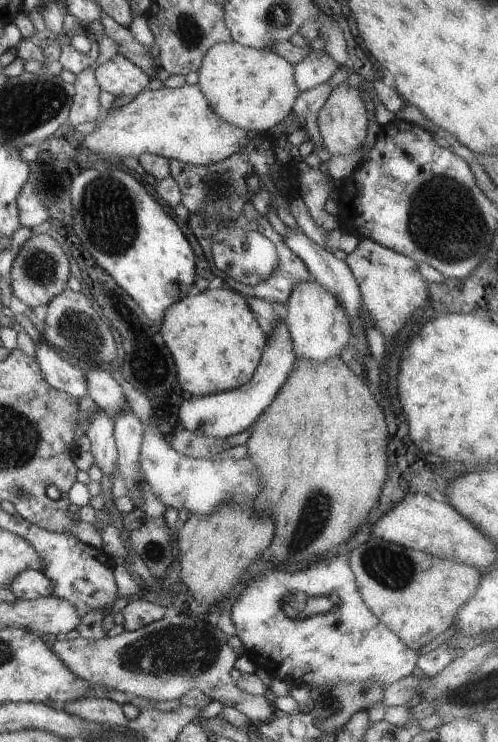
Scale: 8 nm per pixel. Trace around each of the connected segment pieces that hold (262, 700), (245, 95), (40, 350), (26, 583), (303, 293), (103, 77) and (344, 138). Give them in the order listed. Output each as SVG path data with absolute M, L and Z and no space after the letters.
M195 609L184 612L172 612L170 616L162 618L144 628L136 631L125 631L114 638L104 638L104 640L92 641L86 638L76 638L76 640L66 640L61 636L42 636L46 644L54 650L54 654L60 658L60 662L78 678L86 680L91 684L104 684L115 691L124 692L127 695L137 698L149 699L150 701L173 701L182 698L190 690L200 690L204 692L212 701L238 709L245 714L249 721L261 725L271 721L277 716L278 711L274 704L268 701L265 696L253 696L248 692L243 692L238 688L232 679L230 672L235 668L237 660L234 650L228 646L229 636L218 626L212 626L206 619L196 620L194 618Z
M236 42L217 43L204 56L198 74L197 86L208 100L210 110L224 122L256 135L267 134L288 117L300 95L294 82L294 66L286 58Z
M42 336L35 346L40 372L50 387L70 394L79 401L88 396L88 382L86 382L84 369L66 362L56 352L56 348L46 344Z
M26 570L10 582L9 590L18 600L34 600L50 597L54 584L41 572Z
M314 277L308 282L294 284L284 310L284 324L290 332L296 360L304 358L310 362L326 362L330 358L340 357L341 352L349 346L350 336L352 336L350 316L338 304L336 296L330 294Z
M119 53L95 67L94 75L98 87L116 97L135 97L148 88L152 79L140 66Z
M354 81L342 83L334 88L318 114L318 128L320 128L323 146L332 156L348 155L362 148L368 130L368 110L366 110L366 102L362 100L362 93L356 90Z

